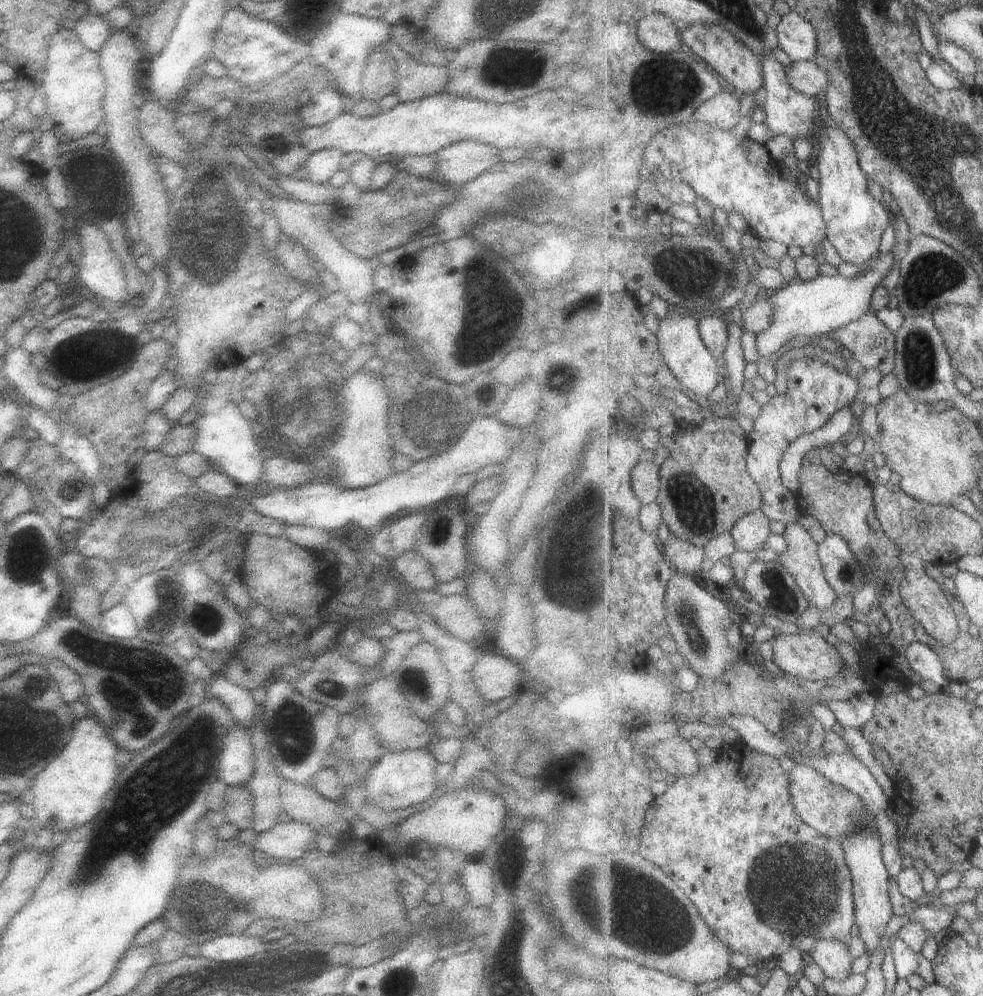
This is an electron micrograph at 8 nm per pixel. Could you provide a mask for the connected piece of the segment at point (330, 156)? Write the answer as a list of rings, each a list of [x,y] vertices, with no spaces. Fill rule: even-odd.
[[[321,149],[309,155],[303,164],[307,180],[313,184],[325,184],[327,180],[347,164],[348,157],[339,149]]]

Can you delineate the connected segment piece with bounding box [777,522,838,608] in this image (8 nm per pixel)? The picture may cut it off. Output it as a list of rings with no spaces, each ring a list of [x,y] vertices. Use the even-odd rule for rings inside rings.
[[[799,522],[786,524],[783,535],[787,539],[787,550],[777,554],[780,563],[796,578],[799,588],[805,593],[811,605],[817,606],[817,608],[831,608],[835,604],[838,594],[827,580],[825,569],[818,554],[819,543]]]

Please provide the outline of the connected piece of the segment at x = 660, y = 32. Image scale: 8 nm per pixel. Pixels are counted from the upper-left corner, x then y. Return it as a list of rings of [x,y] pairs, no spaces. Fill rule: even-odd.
[[[653,13],[638,21],[638,38],[644,47],[656,53],[670,53],[681,48],[681,38],[674,19],[663,13]]]

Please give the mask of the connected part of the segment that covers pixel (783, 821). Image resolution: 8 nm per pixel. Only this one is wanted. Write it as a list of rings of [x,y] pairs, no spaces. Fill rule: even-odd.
[[[742,738],[733,744],[724,744],[713,764],[702,767],[693,776],[678,777],[663,794],[655,798],[647,809],[647,818],[639,845],[638,853],[649,862],[653,862],[655,866],[659,866],[667,876],[671,876],[675,884],[695,903],[704,921],[719,936],[723,944],[729,946],[729,950],[752,956],[761,965],[764,959],[778,960],[781,954],[791,948],[799,949],[806,957],[813,950],[813,946],[823,938],[848,943],[853,937],[851,928],[856,924],[854,880],[847,866],[842,843],[826,834],[821,834],[816,828],[809,826],[799,816],[799,812],[795,812],[795,806],[791,804],[791,780],[785,769],[781,767],[781,763],[779,764],[779,759],[773,755],[763,754],[759,750],[753,750],[743,742]]]

